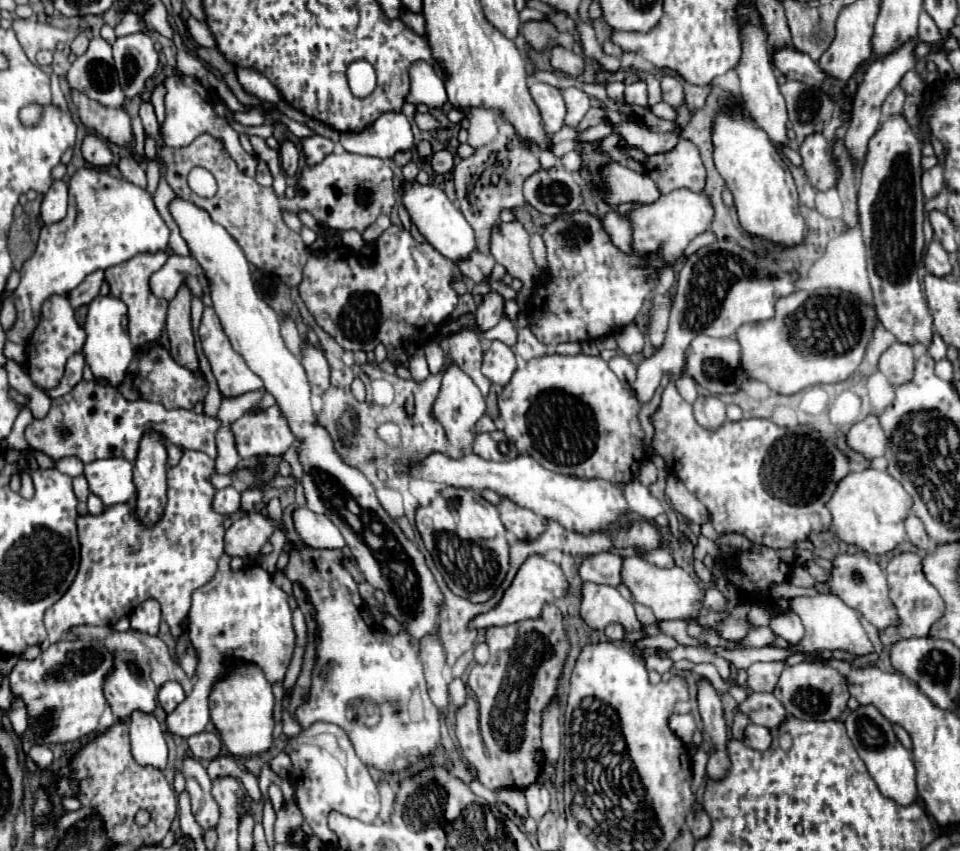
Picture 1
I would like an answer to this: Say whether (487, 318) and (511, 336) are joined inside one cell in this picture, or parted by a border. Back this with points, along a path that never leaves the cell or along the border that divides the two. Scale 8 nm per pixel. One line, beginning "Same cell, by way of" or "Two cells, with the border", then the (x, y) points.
Two cells, with the border (481, 332), (494, 328), (498, 324), (498, 321), (501, 321), (501, 318), (503, 316)

